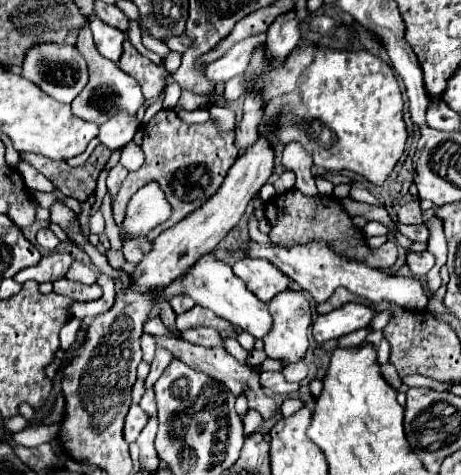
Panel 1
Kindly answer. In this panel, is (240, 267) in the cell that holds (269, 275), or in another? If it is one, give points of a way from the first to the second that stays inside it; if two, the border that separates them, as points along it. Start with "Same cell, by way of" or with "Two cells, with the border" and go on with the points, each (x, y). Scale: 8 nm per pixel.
Same cell, by way of (262, 276)

